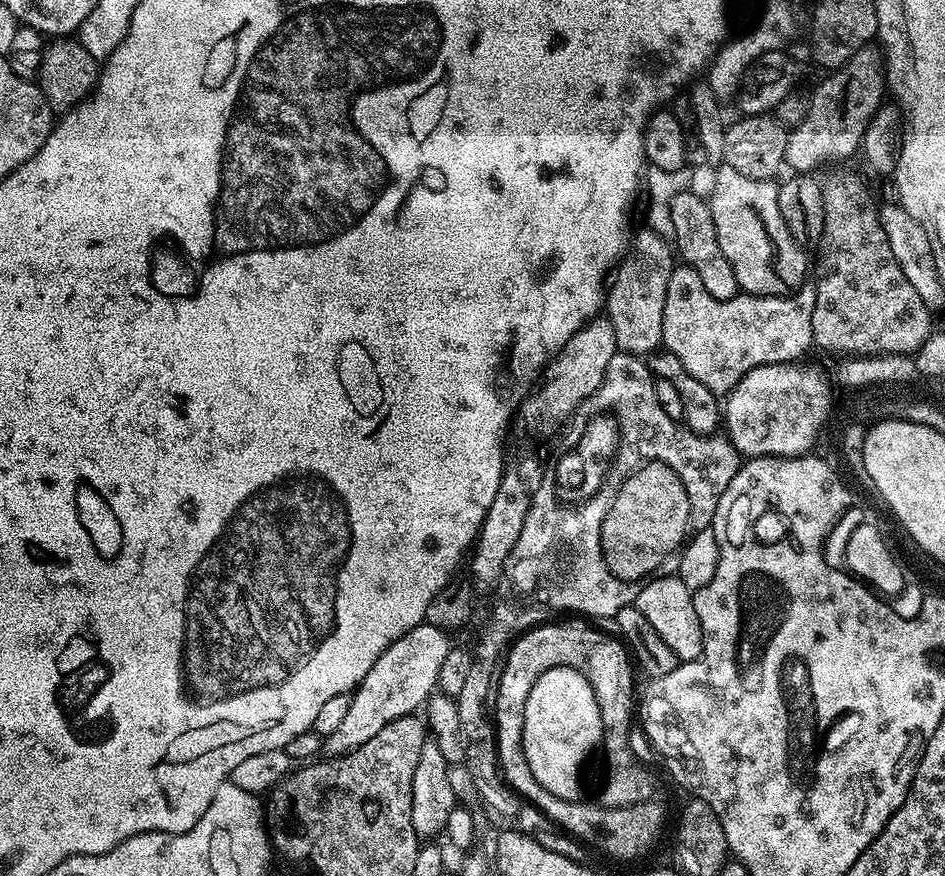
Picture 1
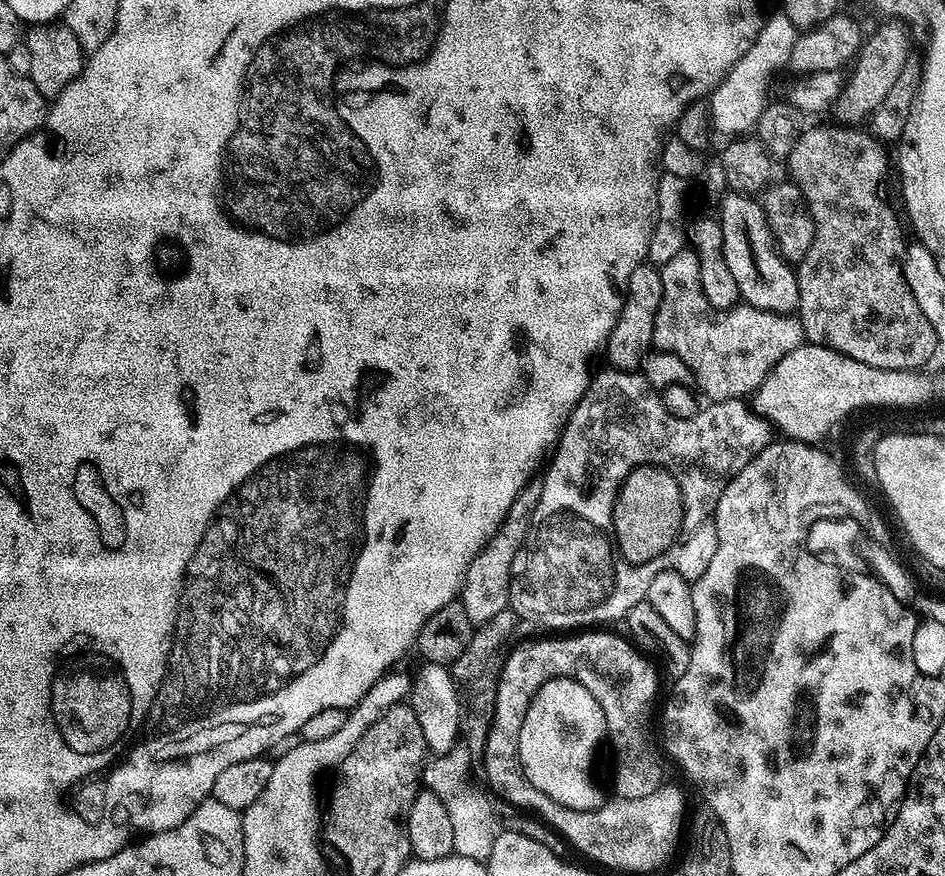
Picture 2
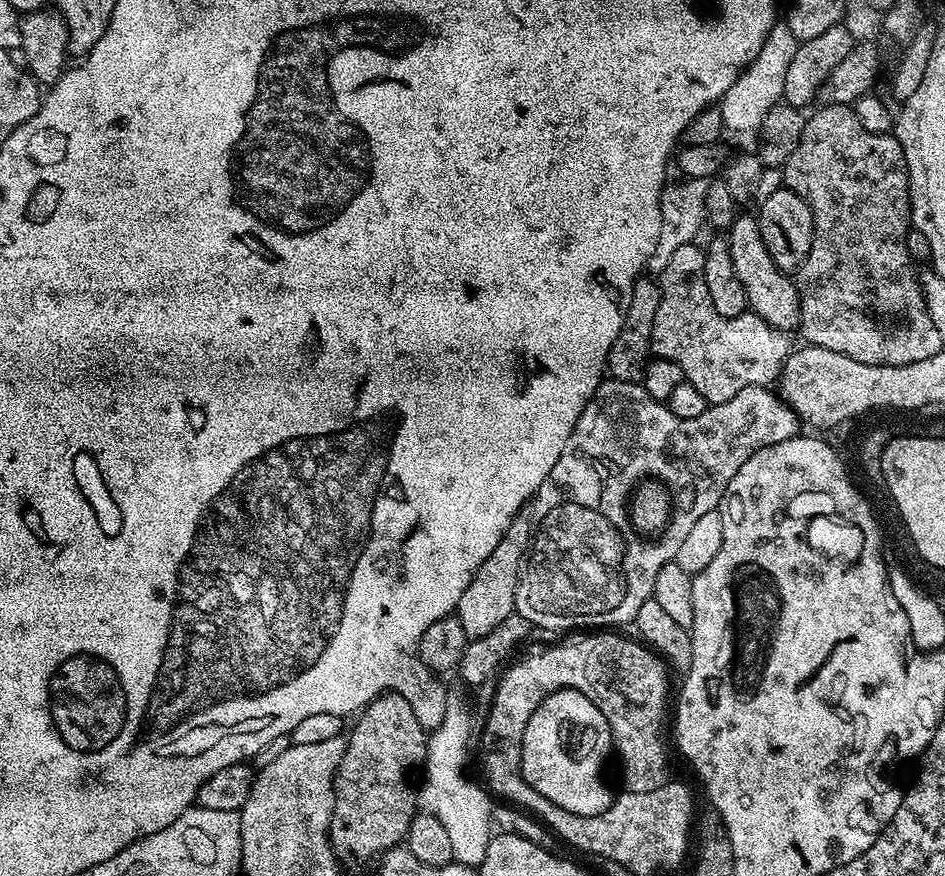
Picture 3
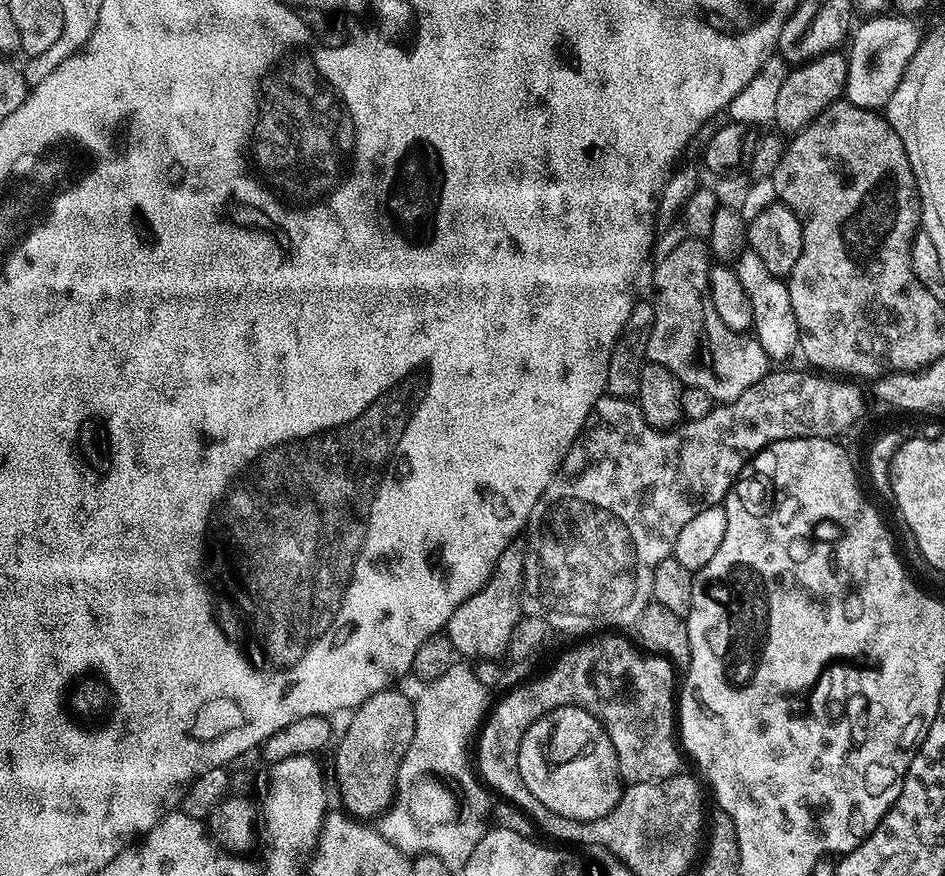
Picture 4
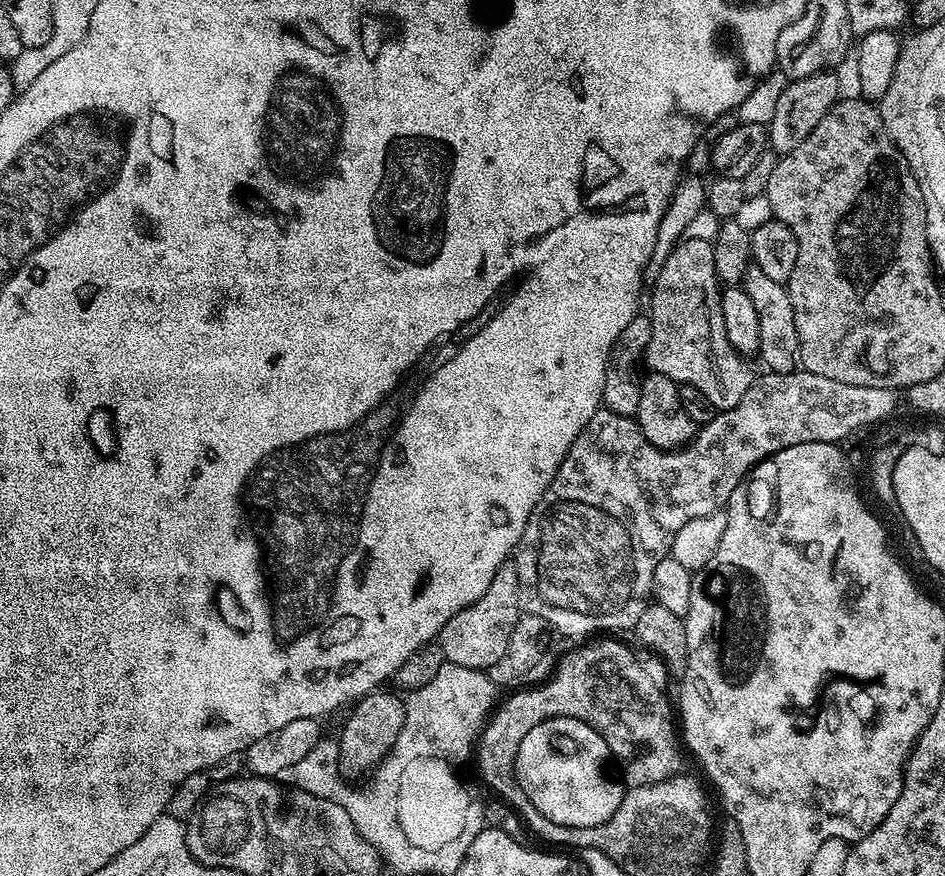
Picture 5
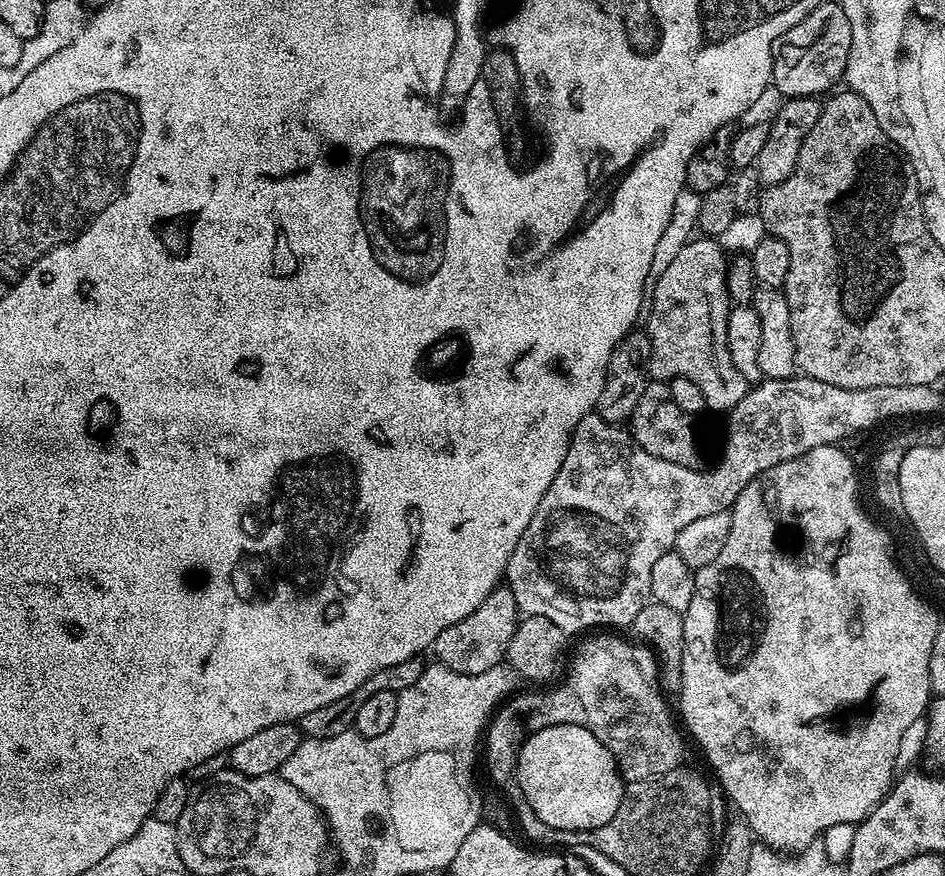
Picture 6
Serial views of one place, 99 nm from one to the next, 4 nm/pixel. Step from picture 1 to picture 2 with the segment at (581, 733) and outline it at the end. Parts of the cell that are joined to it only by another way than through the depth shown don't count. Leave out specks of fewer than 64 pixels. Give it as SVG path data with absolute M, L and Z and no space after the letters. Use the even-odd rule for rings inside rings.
M559 676L546 682L530 702L528 717L522 722L522 734L517 754L526 778L542 794L554 798L570 810L594 810L604 803L606 796L592 781L592 759L596 747L605 739L606 718L602 706L594 702L594 694L571 676Z

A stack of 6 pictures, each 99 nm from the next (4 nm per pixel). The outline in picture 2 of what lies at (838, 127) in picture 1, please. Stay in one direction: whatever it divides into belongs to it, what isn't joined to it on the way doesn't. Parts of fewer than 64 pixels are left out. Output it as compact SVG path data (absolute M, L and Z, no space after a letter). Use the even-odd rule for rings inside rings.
M880 22L872 33L863 37L860 50L851 61L852 73L847 73L844 85L836 103L832 105L831 115L836 115L841 125L860 126L869 119L871 113L881 105L882 98L893 88L903 66L910 57L908 51L908 31L900 22Z

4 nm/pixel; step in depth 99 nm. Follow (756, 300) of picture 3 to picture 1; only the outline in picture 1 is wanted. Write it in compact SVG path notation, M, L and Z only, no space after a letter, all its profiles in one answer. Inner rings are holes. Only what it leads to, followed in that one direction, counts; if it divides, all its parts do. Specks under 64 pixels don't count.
M721 164L715 169L716 181L712 184L712 196L707 197L710 214L714 214L714 230L718 230L718 246L726 254L726 262L734 269L734 278L738 278L740 292L749 296L790 296L805 287L804 280L810 276L810 264L804 257L805 249L794 242L790 230L786 230L786 218L778 210L778 184L775 179L755 180L738 174L734 166Z

